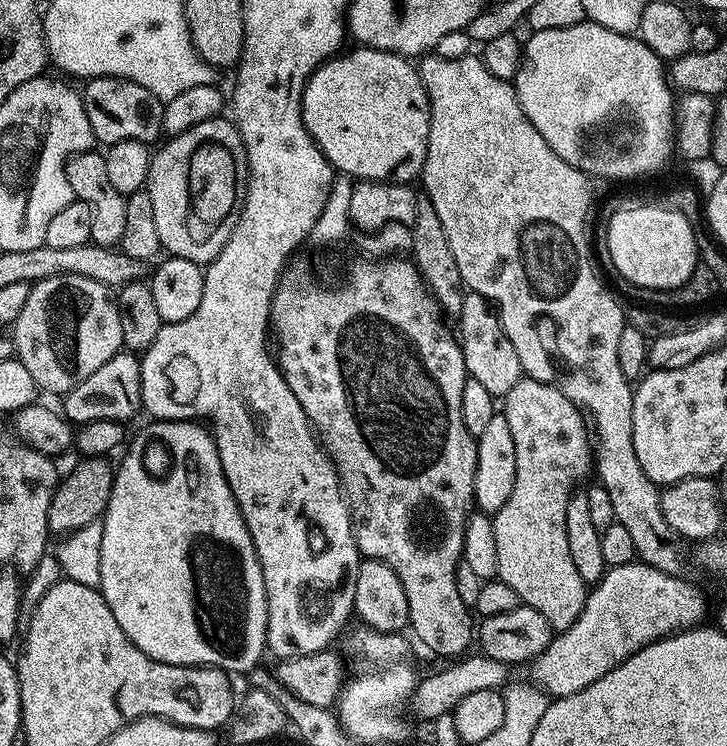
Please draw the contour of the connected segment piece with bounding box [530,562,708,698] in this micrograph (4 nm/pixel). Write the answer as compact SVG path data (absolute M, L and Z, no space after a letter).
M643 562L609 568L589 591L574 626L555 633L546 650L531 661L536 687L552 698L578 694L638 650L685 628L697 627L708 612L708 600L698 585L684 579Z

